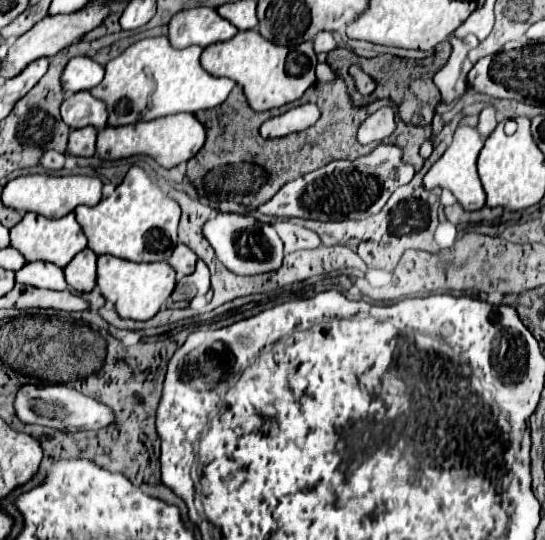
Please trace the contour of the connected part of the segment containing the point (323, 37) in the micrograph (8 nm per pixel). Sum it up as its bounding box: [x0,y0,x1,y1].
[314,32,338,54]

